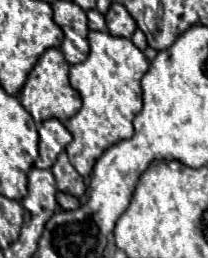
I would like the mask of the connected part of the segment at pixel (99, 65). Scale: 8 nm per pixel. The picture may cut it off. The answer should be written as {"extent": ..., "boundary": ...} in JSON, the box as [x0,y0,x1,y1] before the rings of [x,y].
{"extent":[66,31,150,177],"boundary":[[[90,31],[88,41],[90,41],[88,59],[70,67],[70,85],[80,93],[82,107],[68,121],[72,143],[66,145],[70,163],[82,177],[90,175],[92,165],[104,153],[104,149],[108,149],[120,139],[130,139],[134,135],[132,119],[142,109],[140,79],[150,67],[144,53],[130,39]]]}

